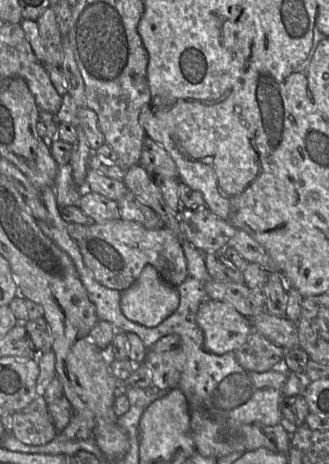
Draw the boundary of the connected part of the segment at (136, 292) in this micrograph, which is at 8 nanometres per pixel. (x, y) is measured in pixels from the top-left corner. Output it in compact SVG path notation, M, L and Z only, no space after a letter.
M146 265L137 280L121 292L120 308L125 317L145 327L155 327L175 312L179 293L163 281L157 270Z

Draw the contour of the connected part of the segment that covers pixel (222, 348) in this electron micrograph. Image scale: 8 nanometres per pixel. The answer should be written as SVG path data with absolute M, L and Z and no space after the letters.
M206 298L196 313L204 347L215 355L236 351L252 330L250 320L228 303Z

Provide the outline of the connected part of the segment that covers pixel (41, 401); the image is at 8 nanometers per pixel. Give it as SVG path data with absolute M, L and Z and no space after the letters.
M38 395L28 406L14 413L13 418L13 428L9 433L26 445L39 446L48 444L58 434L43 395Z

